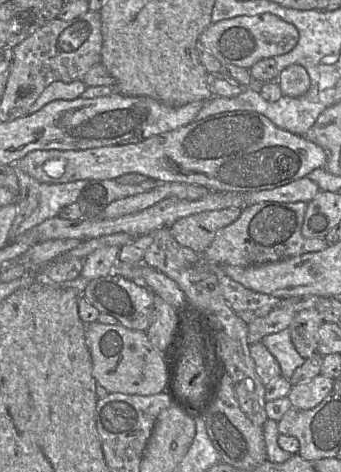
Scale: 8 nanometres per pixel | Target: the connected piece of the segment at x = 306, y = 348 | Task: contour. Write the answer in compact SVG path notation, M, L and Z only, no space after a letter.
M316 308L297 312L288 329L295 349L304 359L316 352L317 332L324 323Z

